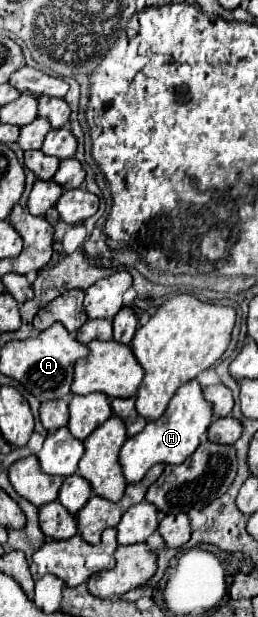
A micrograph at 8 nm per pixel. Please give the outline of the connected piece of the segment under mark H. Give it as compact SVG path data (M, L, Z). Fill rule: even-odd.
M191 381L171 397L165 413L155 419L147 421L145 429L137 433L135 437L129 437L125 445L119 451L119 465L123 469L123 477L127 483L137 483L143 479L143 475L157 463L169 463L169 465L179 465L187 455L191 455L197 447L201 437L205 435L207 427L211 425L211 407L203 403L203 391L197 381Z

